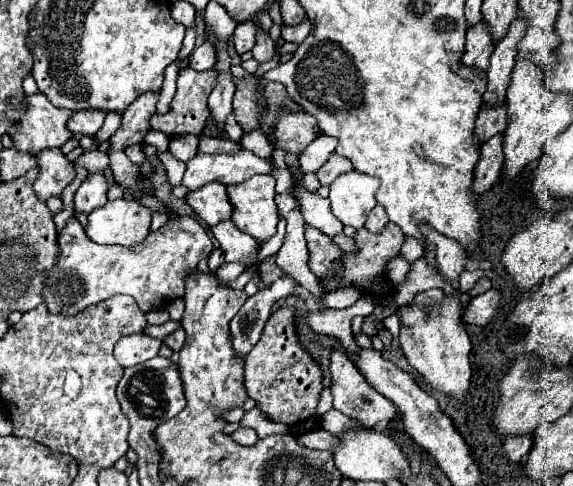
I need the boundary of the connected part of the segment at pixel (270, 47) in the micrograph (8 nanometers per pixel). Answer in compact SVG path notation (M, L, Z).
M256 22L256 24L258 24L258 34L256 34L256 44L254 44L254 48L252 48L252 54L254 54L254 60L266 62L266 60L270 60L272 54L274 54L274 42L272 42L272 38L262 30L260 22Z

